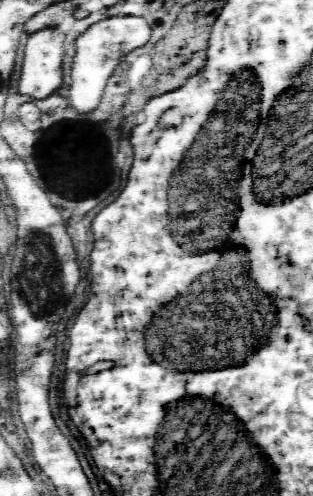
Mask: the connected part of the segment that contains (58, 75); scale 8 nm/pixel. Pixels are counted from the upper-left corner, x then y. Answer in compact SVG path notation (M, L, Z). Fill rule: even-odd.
M44 28L28 36L24 46L18 92L30 98L46 98L62 86L64 34L58 28Z

